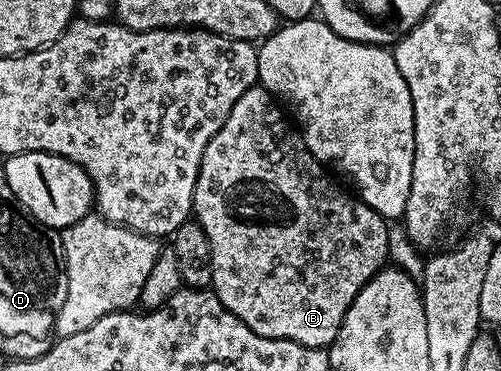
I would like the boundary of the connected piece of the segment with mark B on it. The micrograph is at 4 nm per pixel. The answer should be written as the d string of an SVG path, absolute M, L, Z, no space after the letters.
M254 85L235 101L231 113L227 113L227 121L207 141L207 149L203 149L203 161L199 167L199 177L195 183L195 197L193 198L192 218L207 233L207 241L211 245L211 265L213 266L212 291L223 301L223 305L243 325L250 327L255 333L259 333L268 339L286 339L295 341L304 347L316 347L327 349L335 341L335 337L341 331L343 317L347 317L347 309L351 309L351 301L359 297L363 285L371 281L386 266L385 258L389 255L389 227L390 224L375 209L371 209L356 194L340 191L332 183L330 172L307 149L307 145L301 139L301 132L287 118L286 112L279 106L278 100L263 86Z

